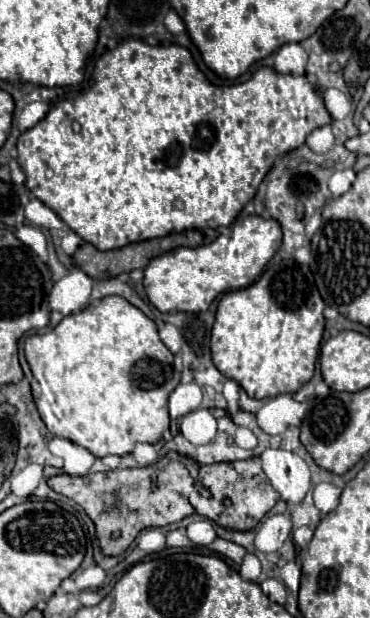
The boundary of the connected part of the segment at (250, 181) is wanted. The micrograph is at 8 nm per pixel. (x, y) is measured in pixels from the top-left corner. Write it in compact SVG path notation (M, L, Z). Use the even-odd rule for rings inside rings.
M124 39L115 49L101 55L101 59L95 63L93 79L95 79L95 83L85 93L81 93L73 99L55 101L51 105L51 113L47 113L45 119L41 119L33 129L27 129L21 133L21 137L17 141L17 151L19 151L17 161L21 165L21 169L25 171L27 189L39 201L43 201L47 207L51 207L83 241L95 245L99 251L111 251L111 249L119 249L119 247L125 247L135 241L165 237L171 231L187 231L187 229L205 231L205 229L217 229L217 227L231 225L235 221L235 217L241 213L243 208L241 204L244 206L255 197L263 177L272 168L275 157L301 147L305 143L305 137L313 129L331 123L331 115L323 105L323 97L319 95L319 91L315 87L309 85L309 81L303 75L299 75L299 77L281 75L271 67L261 67L249 81L245 81L241 85L211 85L205 79L205 75L197 69L191 53L181 45L153 47L153 45L147 45L145 41L139 39ZM177 199L183 201L181 209L177 209L173 205Z

